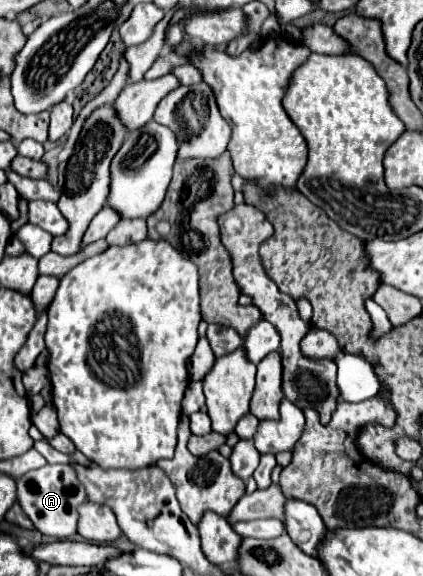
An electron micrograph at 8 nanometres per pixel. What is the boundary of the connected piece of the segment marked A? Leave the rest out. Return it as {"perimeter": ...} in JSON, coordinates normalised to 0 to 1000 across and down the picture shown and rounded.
{"perimeter":[[[111,806],[92,816],[73,816],[40,830],[40,868],[59,892],[78,903],[97,927],[130,934],[163,934],[182,924],[182,878],[206,865],[196,840],[182,833],[177,816],[163,806]]]}

